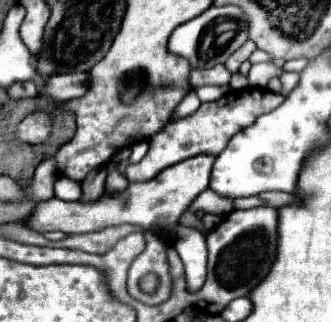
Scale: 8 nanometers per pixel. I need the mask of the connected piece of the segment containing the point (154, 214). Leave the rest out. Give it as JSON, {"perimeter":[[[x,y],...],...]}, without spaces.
{"perimeter":[[[199,154],[197,158],[187,158],[177,166],[165,168],[157,178],[149,182],[131,182],[127,190],[117,192],[113,196],[103,196],[97,202],[63,202],[59,198],[49,198],[39,202],[31,214],[25,218],[25,228],[45,234],[51,230],[61,230],[65,234],[85,234],[85,232],[99,232],[107,226],[115,224],[135,224],[145,230],[149,228],[171,228],[179,222],[179,216],[187,210],[187,206],[197,198],[199,192],[207,190],[209,176],[213,170],[215,156]]]}

